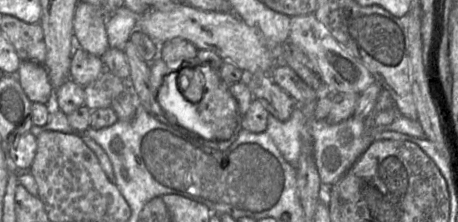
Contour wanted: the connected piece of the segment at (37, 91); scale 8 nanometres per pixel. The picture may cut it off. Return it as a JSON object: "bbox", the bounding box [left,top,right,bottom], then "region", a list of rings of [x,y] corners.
{"bbox":[17,61,55,105],"region":[[[21,61],[17,77],[25,94],[32,103],[38,102],[53,105],[55,89],[43,64]]]}

